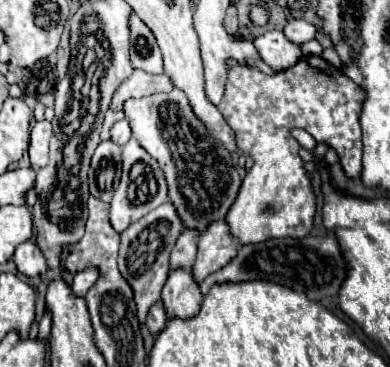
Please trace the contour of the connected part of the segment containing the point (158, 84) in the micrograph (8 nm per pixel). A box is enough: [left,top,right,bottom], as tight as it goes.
[113,71,173,109]

